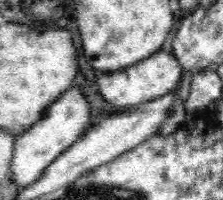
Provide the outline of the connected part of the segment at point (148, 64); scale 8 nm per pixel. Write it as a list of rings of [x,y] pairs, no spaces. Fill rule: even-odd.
[[[160,50],[136,65],[130,65],[117,72],[106,73],[106,77],[98,79],[98,85],[105,101],[109,105],[114,105],[114,111],[120,112],[127,110],[126,107],[130,107],[129,110],[131,110],[174,91],[180,85],[182,77],[182,67],[176,56],[168,51]]]

